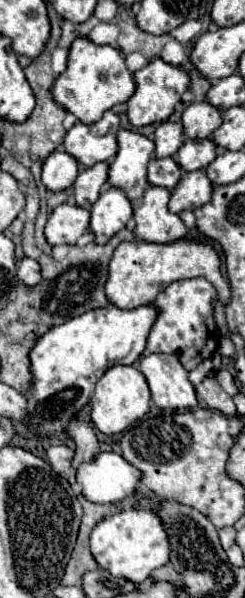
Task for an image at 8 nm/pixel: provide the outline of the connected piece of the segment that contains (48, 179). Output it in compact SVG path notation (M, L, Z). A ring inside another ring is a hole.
M56 149L52 155L48 155L48 159L44 161L42 167L42 183L50 189L50 191L62 191L72 187L72 183L76 181L78 175L78 161L68 155L62 149Z

